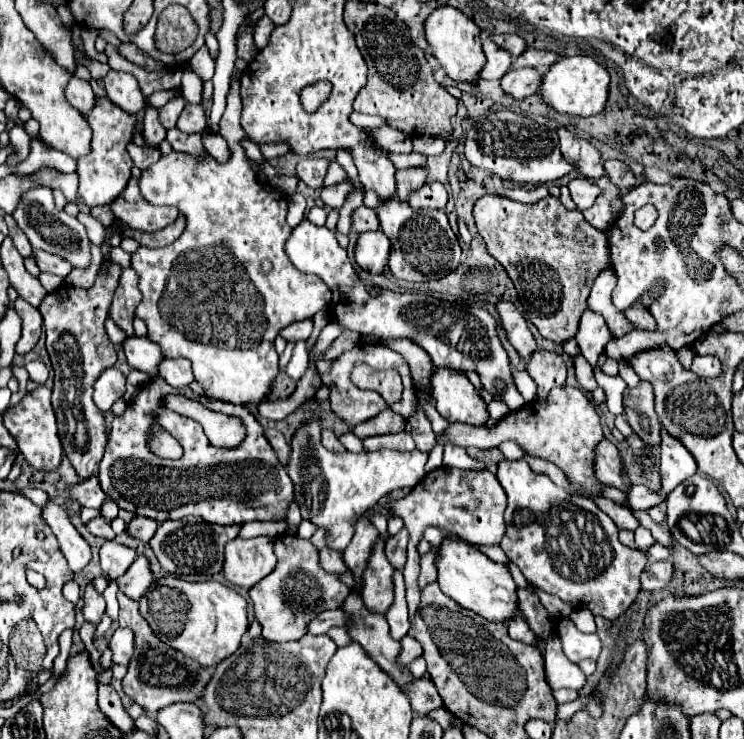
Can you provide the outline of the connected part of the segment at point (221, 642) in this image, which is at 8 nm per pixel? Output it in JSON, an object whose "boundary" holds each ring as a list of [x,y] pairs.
{"boundary":[[[213,580],[153,582],[139,604],[141,616],[149,622],[159,640],[203,666],[217,666],[223,658],[231,656],[239,648],[241,636],[249,626],[245,598],[239,596],[233,588]]]}

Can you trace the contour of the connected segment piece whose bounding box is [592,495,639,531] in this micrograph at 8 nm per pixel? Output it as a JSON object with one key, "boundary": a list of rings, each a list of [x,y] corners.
{"boundary":[[[602,495],[594,496],[592,500],[617,524],[619,529],[634,531],[639,526],[638,520],[627,507],[620,506]]]}

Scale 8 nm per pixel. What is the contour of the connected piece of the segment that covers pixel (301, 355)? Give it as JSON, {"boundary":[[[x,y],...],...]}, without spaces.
{"boundary":[[[307,340],[295,344],[291,360],[285,368],[285,373],[296,383],[301,379],[308,367],[309,356],[306,349]]]}

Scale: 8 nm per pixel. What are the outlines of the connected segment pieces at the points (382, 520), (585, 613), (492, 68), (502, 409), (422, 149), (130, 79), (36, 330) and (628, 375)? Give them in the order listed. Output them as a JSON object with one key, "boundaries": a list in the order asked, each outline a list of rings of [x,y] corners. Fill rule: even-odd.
{"boundaries":[[[[381,512],[371,516],[371,522],[379,528],[379,540],[375,544],[375,552],[371,554],[369,566],[363,574],[363,592],[361,598],[367,604],[369,612],[387,614],[393,604],[393,566],[387,562],[383,552],[383,534],[387,532],[387,518]]],[[[579,608],[579,610],[573,610],[573,614],[569,616],[572,622],[575,622],[575,626],[583,633],[597,632],[597,624],[595,624],[595,616],[591,614],[591,610],[587,608]]],[[[481,32],[481,40],[483,40],[483,54],[487,58],[485,66],[481,68],[479,78],[483,80],[501,80],[505,76],[505,72],[511,68],[511,54],[505,52],[503,48],[499,48],[495,42],[489,40],[489,32]]],[[[493,400],[491,404],[487,404],[487,412],[489,412],[489,418],[491,418],[491,420],[501,420],[501,418],[509,412],[509,408],[507,408],[503,402]]],[[[415,136],[413,138],[413,151],[425,154],[426,156],[436,156],[443,152],[445,141],[440,138],[429,136]]],[[[111,70],[103,80],[109,100],[119,108],[123,108],[127,114],[137,114],[145,106],[145,98],[133,74]]],[[[21,296],[13,302],[13,308],[17,310],[17,314],[23,320],[23,332],[21,332],[21,338],[15,346],[15,352],[27,354],[37,344],[37,340],[41,336],[41,324],[43,324],[41,312],[35,306],[31,306],[29,302],[25,302]]],[[[627,362],[619,363],[619,375],[627,383],[629,388],[635,388],[640,382],[639,376]]]]}

